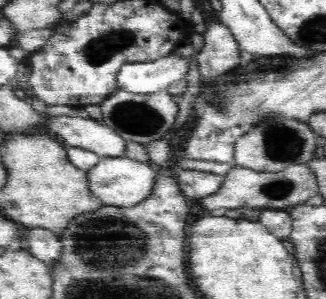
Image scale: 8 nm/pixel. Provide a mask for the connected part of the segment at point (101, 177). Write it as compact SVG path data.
M103 157L96 166L87 170L87 179L91 193L104 205L136 206L142 199L148 198L152 190L156 172L149 163L139 162L129 157Z

